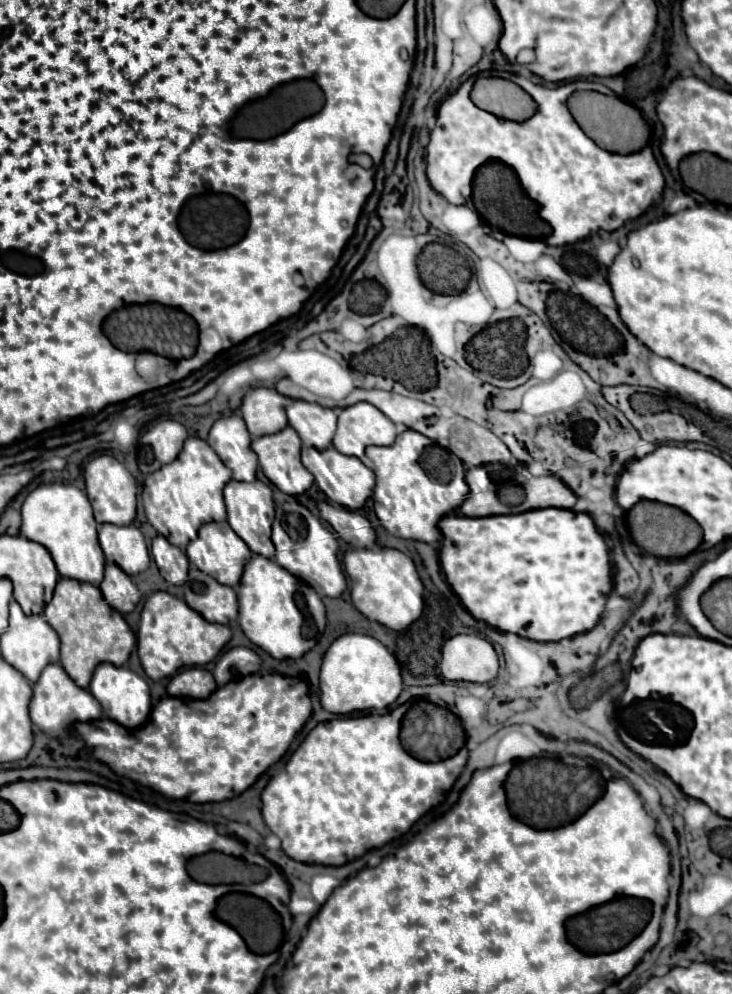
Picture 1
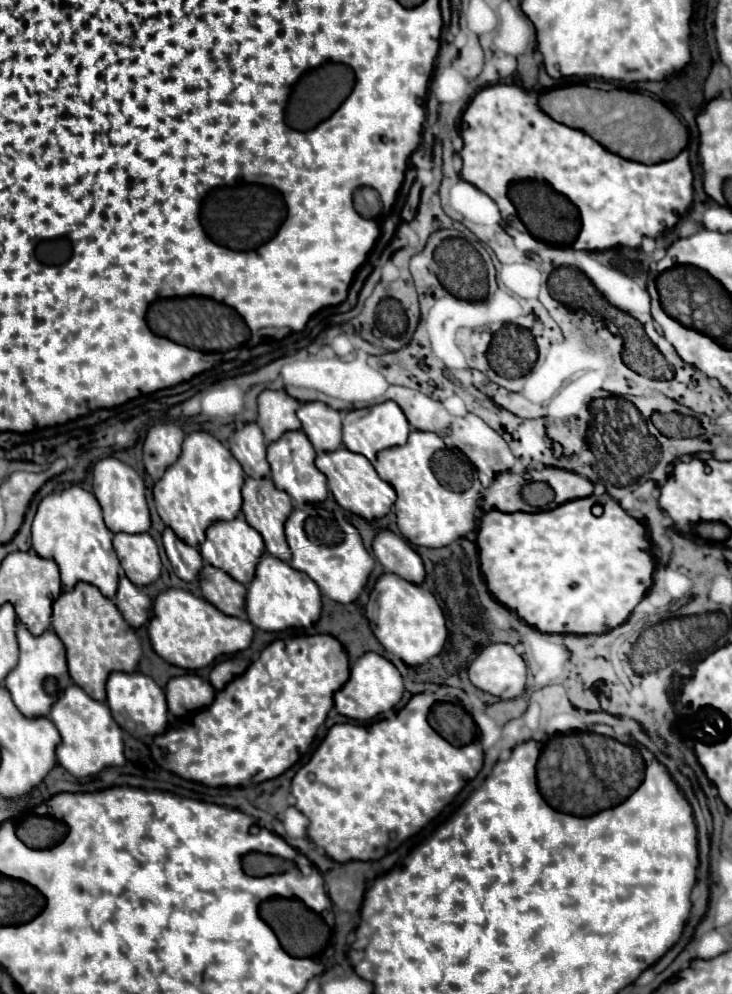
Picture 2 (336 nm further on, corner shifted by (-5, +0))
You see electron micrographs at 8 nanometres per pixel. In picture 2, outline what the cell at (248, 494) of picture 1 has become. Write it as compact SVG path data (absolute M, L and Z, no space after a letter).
M247 478L245 484L243 484L243 516L247 520L247 524L251 528L255 528L263 540L265 540L265 548L269 554L273 554L275 558L283 560L283 562L289 562L291 560L291 552L289 552L289 546L285 544L283 548L283 538L285 538L285 532L283 532L283 512L285 512L285 520L287 516L291 514L293 506L291 506L291 498L287 496L287 492L283 490L277 490L273 480L255 480L255 478Z

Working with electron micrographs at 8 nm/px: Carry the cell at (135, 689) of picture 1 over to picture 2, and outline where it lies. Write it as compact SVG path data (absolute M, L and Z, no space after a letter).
M113 672L107 680L107 706L115 716L115 722L133 734L135 738L157 736L167 730L167 702L163 690L155 684L151 676L133 672Z

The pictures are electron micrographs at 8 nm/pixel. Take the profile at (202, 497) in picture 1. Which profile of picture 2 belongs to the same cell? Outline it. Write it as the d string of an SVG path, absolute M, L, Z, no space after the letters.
M193 432L185 438L179 460L165 470L161 480L155 482L155 508L165 526L169 526L189 546L199 548L206 539L209 524L219 520L233 520L239 516L243 502L243 480L245 474L241 464L215 436L207 432Z

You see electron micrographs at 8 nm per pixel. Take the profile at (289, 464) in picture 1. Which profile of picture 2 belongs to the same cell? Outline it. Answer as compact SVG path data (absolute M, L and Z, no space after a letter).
M301 430L285 432L277 442L271 442L267 446L267 462L271 466L271 476L275 486L301 504L315 504L327 498L327 478L315 468L313 460L315 460L315 450L311 448L311 442Z

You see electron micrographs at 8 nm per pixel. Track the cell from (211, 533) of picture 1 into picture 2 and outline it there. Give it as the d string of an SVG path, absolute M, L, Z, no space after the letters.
M239 516L229 522L211 524L207 528L207 540L215 544L223 558L223 570L243 586L249 586L255 566L265 550L261 534Z

